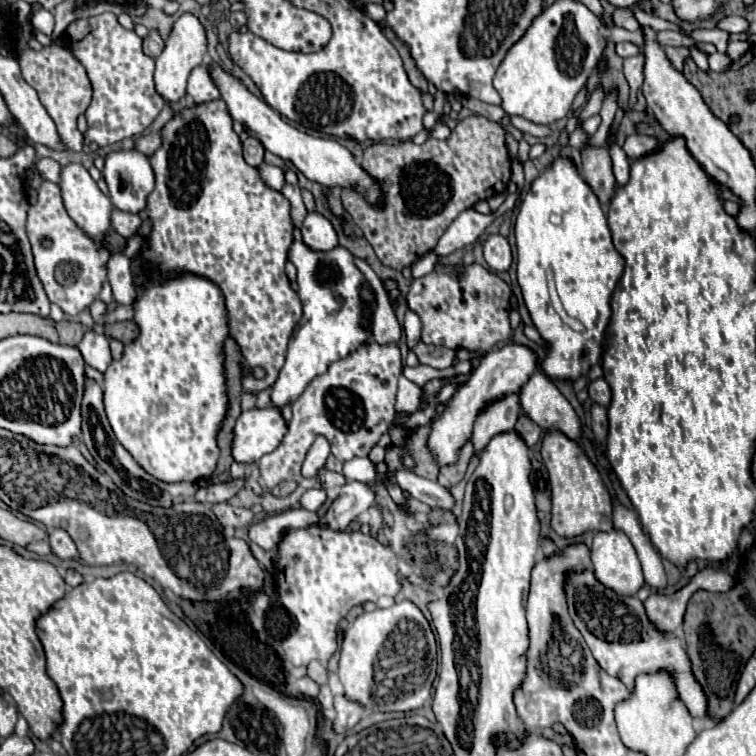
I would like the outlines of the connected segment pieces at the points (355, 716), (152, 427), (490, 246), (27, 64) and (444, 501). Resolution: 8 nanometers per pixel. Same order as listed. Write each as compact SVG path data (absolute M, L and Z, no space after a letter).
M334 694L334 710L336 710L336 718L332 722L332 730L336 734L344 734L352 726L356 726L364 712L364 708L358 706L358 702L350 702L344 694Z
M150 270L146 278L134 302L134 322L140 332L124 346L122 358L112 360L104 372L106 416L118 442L150 476L162 482L198 482L208 478L216 468L220 458L218 430L228 412L224 340L230 332L224 294L212 280L190 272L162 278Z
M500 234L486 236L486 240L484 240L484 258L486 258L488 266L494 268L496 272L508 270L510 264L512 264L512 252L510 252L508 240Z
M52 42L50 46L44 46L40 52L26 48L20 54L18 62L20 62L22 78L38 92L40 102L44 104L46 112L54 120L62 144L68 150L80 152L84 146L84 138L82 138L82 132L76 128L76 118L86 112L86 106L90 104L90 94L92 94L90 80L86 78L86 70L82 70L82 64L64 46L58 46L56 42Z
M400 470L398 474L388 474L388 476L402 490L410 492L412 498L416 498L416 500L420 500L420 502L424 502L424 504L428 504L432 508L450 510L456 504L450 488L446 488L446 486L434 482L434 480L426 480L426 478L420 478L416 474L404 472L404 470Z

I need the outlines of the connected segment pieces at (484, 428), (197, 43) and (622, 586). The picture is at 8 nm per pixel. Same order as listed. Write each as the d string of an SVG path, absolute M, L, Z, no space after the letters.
M506 394L498 400L492 400L486 404L474 422L474 450L482 452L486 442L500 432L512 430L520 414L520 404L518 404L518 394Z
M184 12L174 22L174 28L172 28L170 36L166 38L166 46L164 46L162 54L156 58L156 72L154 72L156 90L162 94L162 98L166 102L178 102L186 94L186 82L188 82L192 68L200 66L208 58L206 48L208 48L208 38L206 38L206 30L204 30L202 22L194 14Z
M616 528L594 534L592 564L596 578L618 594L636 594L644 586L638 554L630 538Z

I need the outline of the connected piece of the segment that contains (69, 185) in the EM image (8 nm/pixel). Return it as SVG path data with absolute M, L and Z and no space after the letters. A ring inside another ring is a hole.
M68 164L62 168L62 180L60 180L60 188L62 188L62 198L64 198L64 206L70 214L70 218L78 224L78 228L92 238L96 244L104 244L106 236L110 234L110 214L112 214L112 202L108 196L104 196L100 192L100 188L96 186L96 182L92 180L92 176L88 174L88 170L82 164Z

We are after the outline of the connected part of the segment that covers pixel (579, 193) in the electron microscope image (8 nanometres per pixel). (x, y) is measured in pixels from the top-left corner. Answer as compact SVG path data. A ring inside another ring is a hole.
M558 156L532 182L520 204L514 234L518 248L518 284L538 332L548 342L542 372L552 380L576 380L602 356L602 340L610 320L610 298L622 276L624 258L612 244L612 234L598 196L584 182L570 158ZM550 216L560 216L560 224L552 224ZM548 270L552 270L564 312L584 326L582 332L572 330L552 308Z

